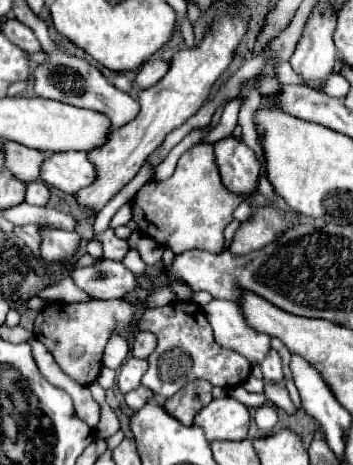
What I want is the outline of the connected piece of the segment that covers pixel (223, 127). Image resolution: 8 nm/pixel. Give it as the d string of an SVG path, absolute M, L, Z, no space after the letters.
M236 96L234 100L230 100L226 104L226 108L224 108L224 114L222 114L218 125L200 143L214 144L218 140L230 136L234 132L236 124L238 124L240 104L242 104L242 98L240 96Z

